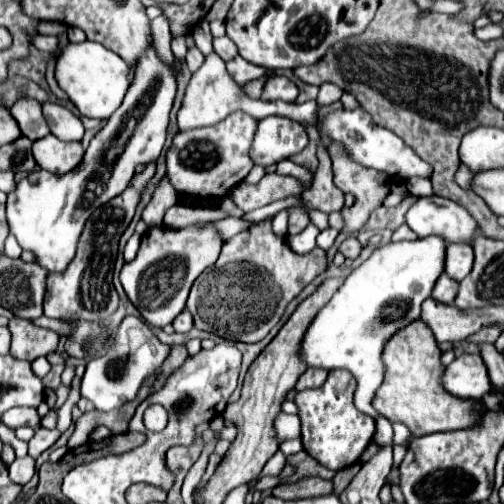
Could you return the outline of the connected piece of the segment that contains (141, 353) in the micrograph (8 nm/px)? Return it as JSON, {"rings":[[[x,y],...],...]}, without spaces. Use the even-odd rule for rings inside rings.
{"rings":[[[126,316],[120,322],[116,334],[110,338],[106,352],[92,358],[86,364],[80,396],[90,400],[96,406],[96,410],[102,410],[102,412],[116,410],[136,398],[142,382],[162,366],[168,352],[170,352],[170,345],[162,344],[142,318]]]}

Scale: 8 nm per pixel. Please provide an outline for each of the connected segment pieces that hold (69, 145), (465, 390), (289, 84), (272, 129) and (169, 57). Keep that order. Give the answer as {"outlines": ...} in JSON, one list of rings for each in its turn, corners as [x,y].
{"outlines":[[[[48,134],[34,142],[32,154],[40,168],[54,174],[64,174],[74,170],[74,166],[82,160],[84,148],[80,142],[62,142],[54,134]]],[[[480,354],[458,356],[442,374],[442,386],[456,398],[476,400],[482,398],[490,388],[490,378]]],[[[270,76],[266,80],[262,100],[284,100],[284,102],[294,102],[298,96],[298,88],[292,80],[286,76]]],[[[268,116],[258,124],[250,158],[256,164],[272,166],[292,154],[300,154],[306,146],[308,134],[300,122],[284,116]]],[[[158,16],[152,20],[152,42],[154,42],[154,48],[158,52],[158,56],[164,60],[164,62],[174,62],[174,54],[170,50],[170,40],[172,40],[172,34],[170,34],[170,24],[166,22],[166,16]]]]}

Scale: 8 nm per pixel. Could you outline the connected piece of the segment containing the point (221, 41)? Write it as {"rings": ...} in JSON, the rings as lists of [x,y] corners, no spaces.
{"rings":[[[222,36],[222,38],[214,38],[214,52],[222,58],[222,60],[230,60],[238,54],[236,50],[236,44],[228,38],[228,36]]]}

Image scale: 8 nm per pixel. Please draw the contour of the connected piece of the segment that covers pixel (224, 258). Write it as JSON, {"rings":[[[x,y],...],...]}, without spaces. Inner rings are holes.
{"rings":[[[266,218],[222,244],[218,262],[196,278],[186,308],[192,312],[198,330],[226,340],[256,344],[276,326],[288,302],[322,274],[324,268],[324,250],[316,248],[304,256],[292,252],[286,238],[274,234],[272,220]]]}

